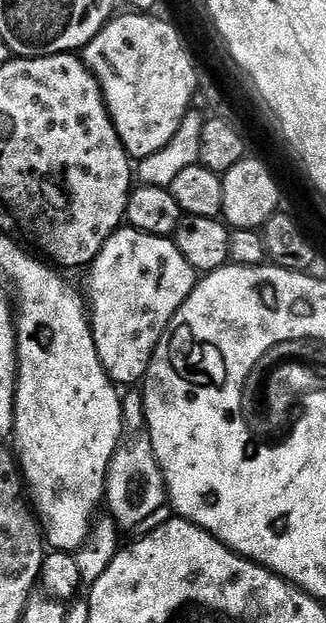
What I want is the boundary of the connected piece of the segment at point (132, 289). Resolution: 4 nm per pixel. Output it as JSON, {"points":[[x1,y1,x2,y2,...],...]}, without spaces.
{"points":[[123,225,104,241,100,253,88,268,88,274,88,318,94,332,96,353,115,385,141,384,162,334,180,305,184,305,192,293,196,282,194,267,188,265,173,238,149,235]]}

